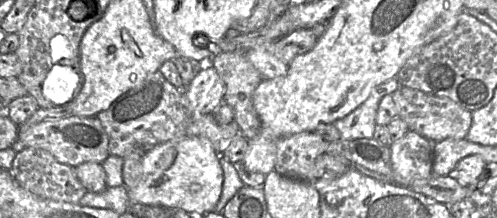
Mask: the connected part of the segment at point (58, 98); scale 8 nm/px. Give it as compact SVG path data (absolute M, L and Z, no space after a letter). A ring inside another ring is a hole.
M54 65L43 84L43 93L55 105L66 105L74 96L79 75L69 65Z

